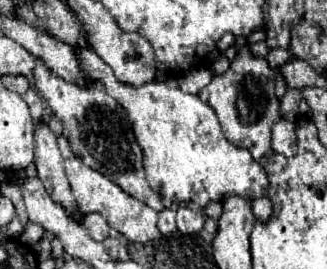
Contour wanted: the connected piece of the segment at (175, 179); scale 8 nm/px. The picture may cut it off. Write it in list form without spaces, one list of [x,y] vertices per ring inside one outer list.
[[[85,46],[85,48],[79,48],[77,52],[79,52],[83,76],[103,84],[107,94],[111,98],[115,98],[127,110],[127,116],[133,124],[135,138],[143,150],[143,168],[145,168],[145,178],[147,178],[151,190],[155,190],[159,196],[163,196],[171,202],[195,202],[201,208],[213,200],[223,200],[225,196],[231,196],[231,194],[241,196],[241,198],[267,196],[269,180],[267,180],[265,170],[261,168],[261,164],[257,160],[251,158],[247,148],[233,146],[231,142],[225,140],[221,126],[215,118],[215,112],[207,106],[207,102],[203,102],[199,96],[185,94],[179,88],[165,86],[161,82],[147,82],[143,86],[121,84],[113,76],[111,68],[91,48]]]

